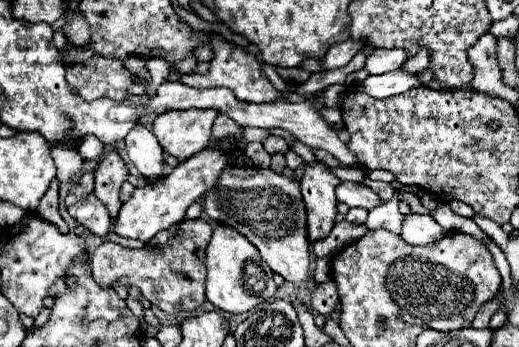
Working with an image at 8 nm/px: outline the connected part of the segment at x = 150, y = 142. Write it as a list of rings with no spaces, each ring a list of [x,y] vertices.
[[[135,124],[131,128],[131,132],[125,136],[125,144],[127,144],[131,162],[147,178],[147,182],[165,176],[163,150],[161,150],[155,134],[147,126]]]

